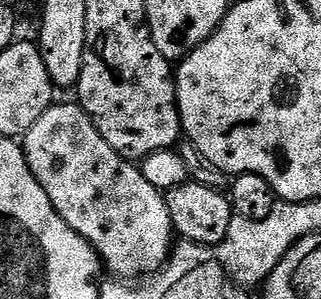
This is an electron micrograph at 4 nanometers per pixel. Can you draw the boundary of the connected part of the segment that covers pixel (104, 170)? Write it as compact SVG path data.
M58 101L47 108L47 112L43 112L43 116L39 116L35 125L25 133L23 149L35 180L39 180L43 192L47 192L47 200L51 200L55 212L59 212L59 216L63 216L63 220L83 236L83 240L92 244L104 269L108 273L110 270L114 279L141 280L158 273L169 261L175 245L175 231L171 212L165 203L166 195L144 178L140 165L119 156L119 152L99 136L99 128L91 124L91 116L87 116L76 101Z

